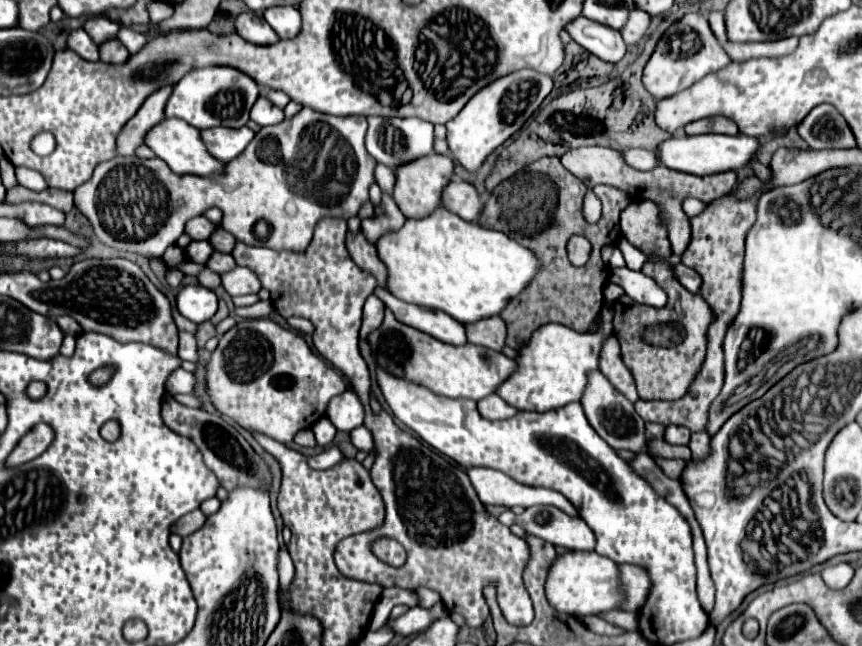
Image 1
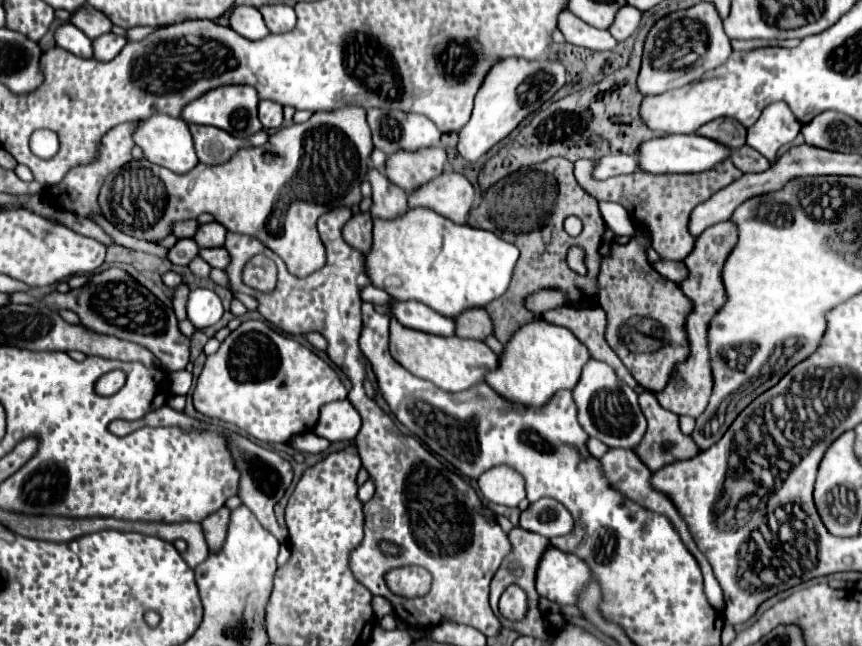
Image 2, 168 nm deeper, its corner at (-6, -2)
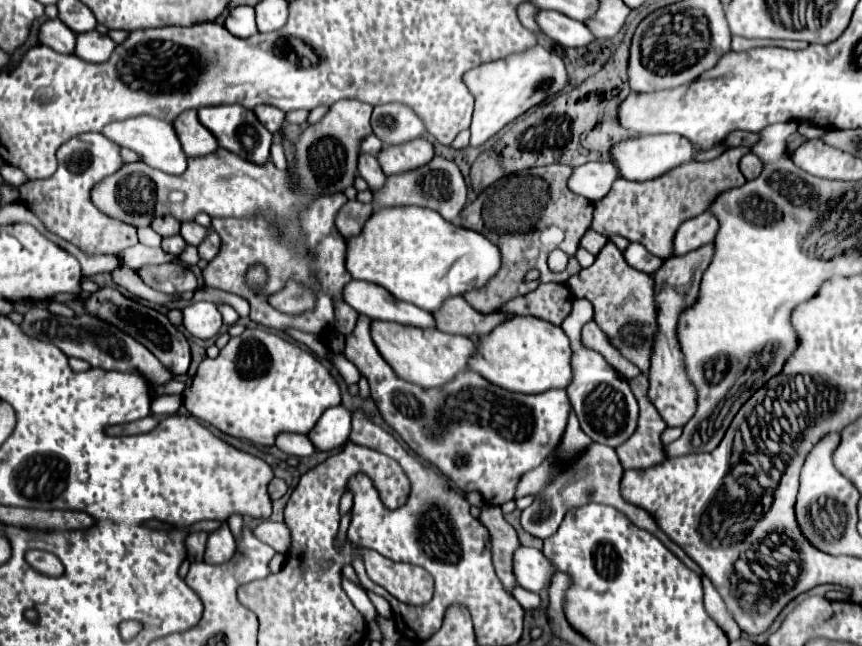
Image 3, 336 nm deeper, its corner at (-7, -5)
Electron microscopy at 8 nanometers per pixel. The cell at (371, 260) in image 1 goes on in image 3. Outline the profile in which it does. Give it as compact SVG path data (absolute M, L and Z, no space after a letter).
M347 201L343 205L343 209L339 211L339 215L335 219L335 225L337 225L339 233L345 239L349 239L349 237L361 233L361 229L365 227L365 223L371 215L373 215L371 205L365 205L365 203L359 203L359 201Z

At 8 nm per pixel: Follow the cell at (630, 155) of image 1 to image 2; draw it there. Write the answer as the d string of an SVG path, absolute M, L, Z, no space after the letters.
M618 154L618 156L604 156L604 158L596 160L594 170L592 170L592 176L596 180L606 180L606 178L620 176L620 174L632 174L636 170L638 170L636 156Z

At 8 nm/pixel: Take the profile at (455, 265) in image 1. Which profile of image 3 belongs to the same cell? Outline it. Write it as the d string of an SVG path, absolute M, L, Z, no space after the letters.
M383 207L369 217L361 235L347 241L345 263L353 279L377 283L397 299L435 313L445 299L485 287L501 267L501 253L481 233L457 227L433 209Z

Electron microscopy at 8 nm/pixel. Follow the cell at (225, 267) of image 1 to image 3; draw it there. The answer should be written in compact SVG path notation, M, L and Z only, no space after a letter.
M211 231L207 235L207 239L199 245L199 257L205 259L205 261L213 261L219 249L221 249L221 239L219 239L219 235L215 231Z

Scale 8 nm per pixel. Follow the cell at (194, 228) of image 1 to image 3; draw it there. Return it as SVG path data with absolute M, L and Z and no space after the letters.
M171 215L169 217L157 217L153 219L151 227L161 235L161 237L169 237L169 235L177 235L181 231L181 223L177 219L173 219Z

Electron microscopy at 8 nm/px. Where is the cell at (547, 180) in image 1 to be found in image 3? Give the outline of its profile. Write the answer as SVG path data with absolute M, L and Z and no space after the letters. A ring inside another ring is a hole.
M559 163L517 171L517 173L511 173L495 181L471 205L463 209L461 225L465 229L473 229L485 235L487 239L491 239L497 247L501 247L501 255L503 255L503 265L499 273L483 289L471 291L469 295L465 295L471 307L475 307L481 313L497 313L507 301L533 291L541 283L549 283L549 281L567 283L569 277L581 271L581 265L575 253L579 249L579 239L591 225L593 203L569 191L567 181L571 173L573 173L571 167L559 165ZM549 225L561 227L565 233L565 239L559 245L559 249L569 255L569 263L567 263L567 269L561 273L553 273L549 269L547 265L549 249L539 241L541 231L547 229ZM531 269L537 269L541 273L537 281L525 281L525 275Z

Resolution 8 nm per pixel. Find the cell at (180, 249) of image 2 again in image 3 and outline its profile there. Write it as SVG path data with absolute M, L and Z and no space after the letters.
M175 235L175 237L165 237L163 239L163 251L173 255L173 257L179 257L183 251L185 251L185 239L181 239L181 235Z

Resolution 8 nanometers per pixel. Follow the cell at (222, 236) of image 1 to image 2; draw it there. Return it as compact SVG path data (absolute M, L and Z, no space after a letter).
M210 222L210 224L202 224L198 226L196 234L194 234L194 242L200 248L216 248L216 246L224 246L224 236L226 236L226 228L218 222Z

